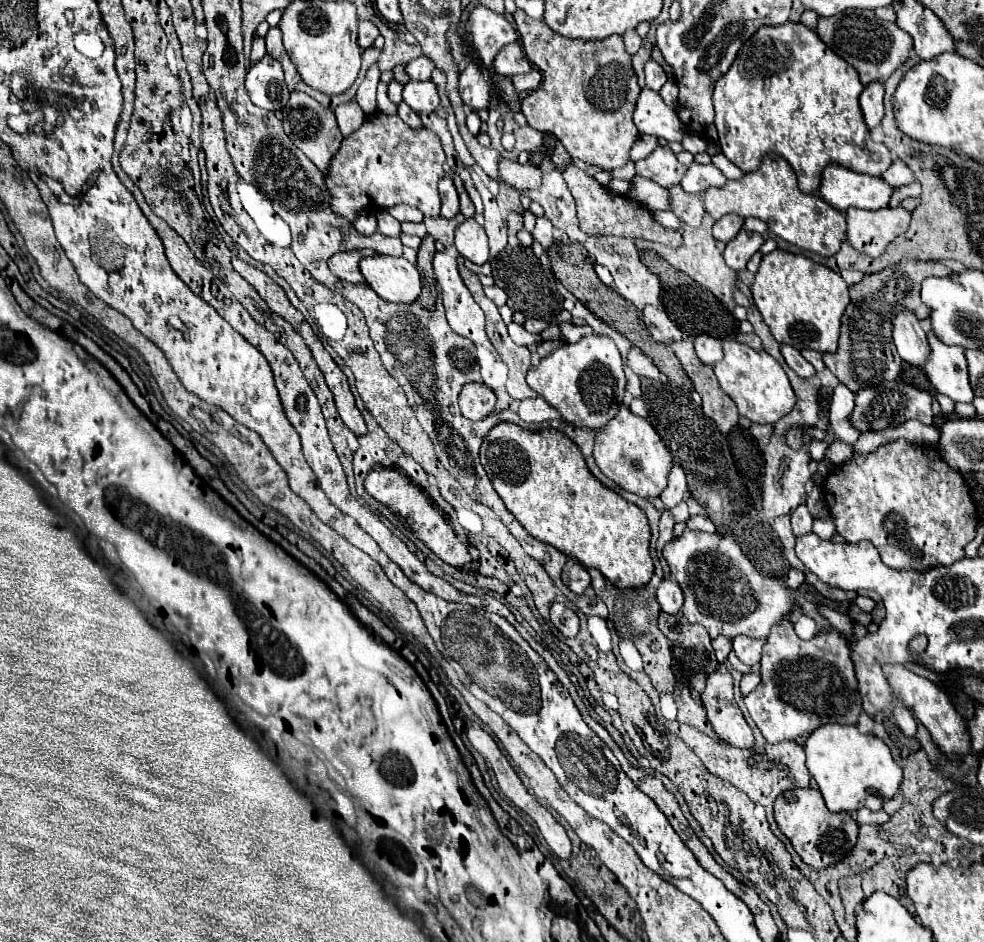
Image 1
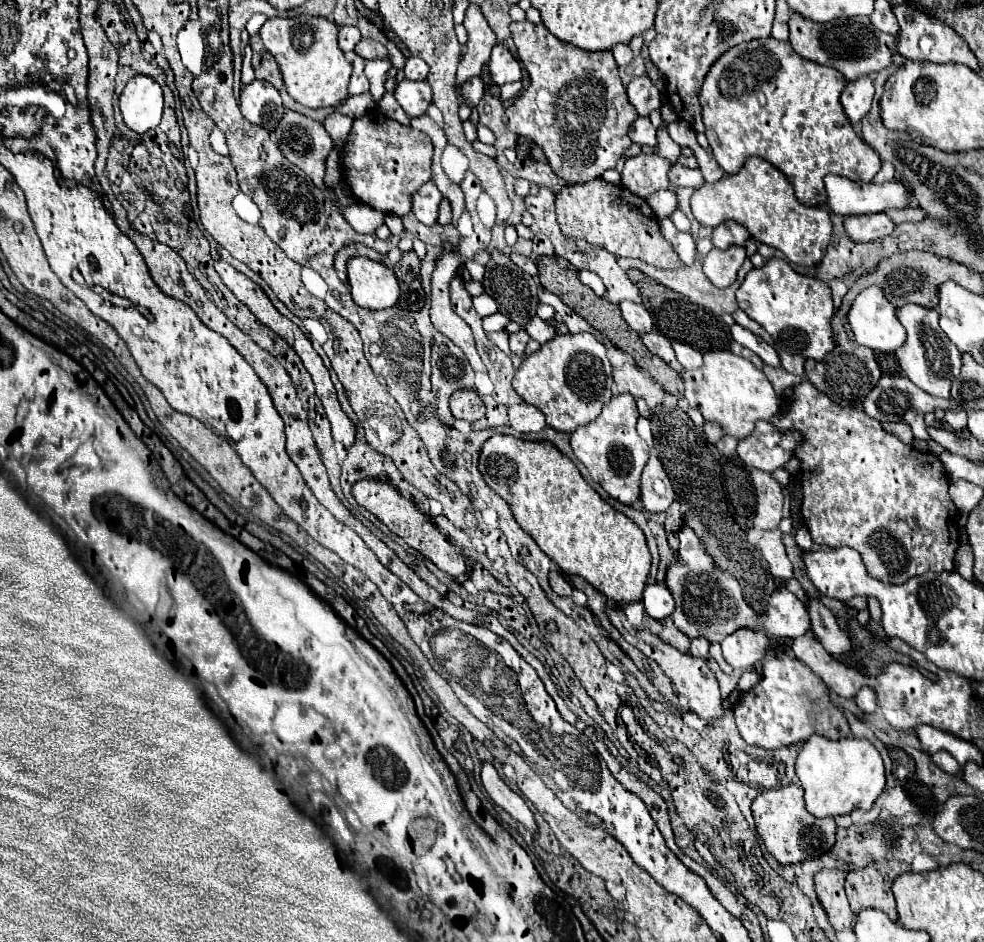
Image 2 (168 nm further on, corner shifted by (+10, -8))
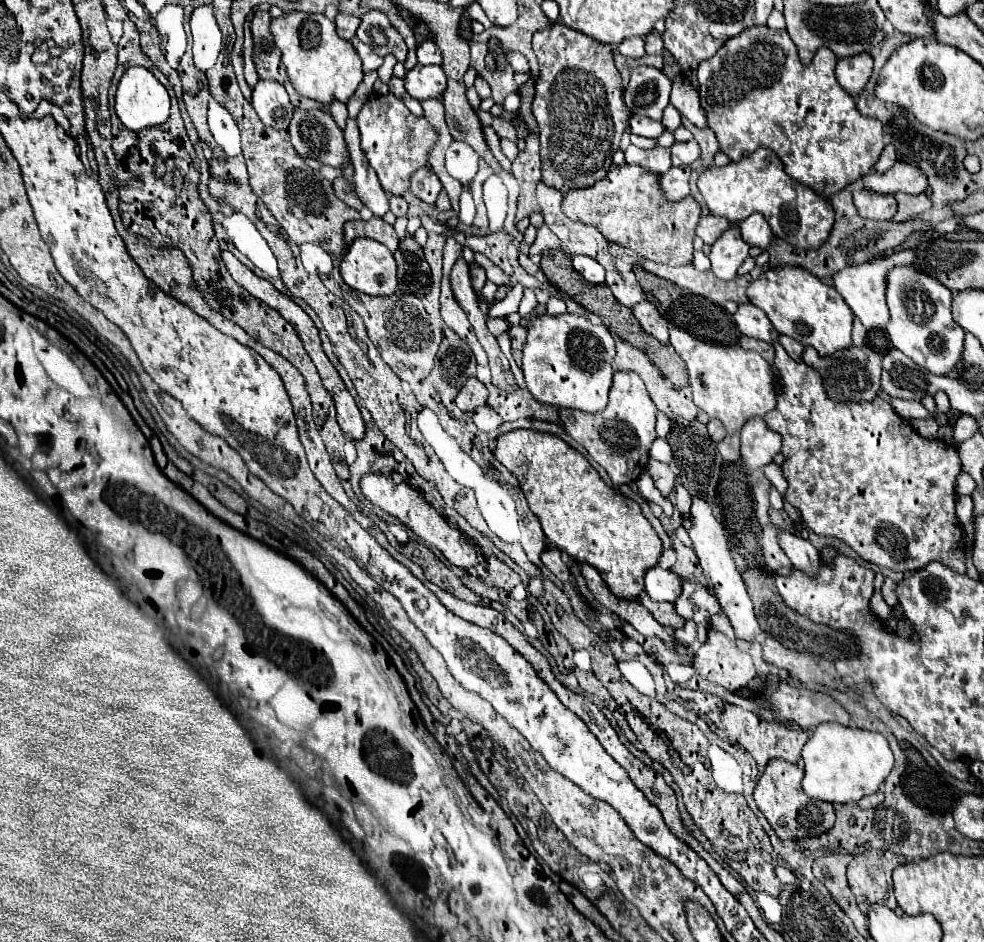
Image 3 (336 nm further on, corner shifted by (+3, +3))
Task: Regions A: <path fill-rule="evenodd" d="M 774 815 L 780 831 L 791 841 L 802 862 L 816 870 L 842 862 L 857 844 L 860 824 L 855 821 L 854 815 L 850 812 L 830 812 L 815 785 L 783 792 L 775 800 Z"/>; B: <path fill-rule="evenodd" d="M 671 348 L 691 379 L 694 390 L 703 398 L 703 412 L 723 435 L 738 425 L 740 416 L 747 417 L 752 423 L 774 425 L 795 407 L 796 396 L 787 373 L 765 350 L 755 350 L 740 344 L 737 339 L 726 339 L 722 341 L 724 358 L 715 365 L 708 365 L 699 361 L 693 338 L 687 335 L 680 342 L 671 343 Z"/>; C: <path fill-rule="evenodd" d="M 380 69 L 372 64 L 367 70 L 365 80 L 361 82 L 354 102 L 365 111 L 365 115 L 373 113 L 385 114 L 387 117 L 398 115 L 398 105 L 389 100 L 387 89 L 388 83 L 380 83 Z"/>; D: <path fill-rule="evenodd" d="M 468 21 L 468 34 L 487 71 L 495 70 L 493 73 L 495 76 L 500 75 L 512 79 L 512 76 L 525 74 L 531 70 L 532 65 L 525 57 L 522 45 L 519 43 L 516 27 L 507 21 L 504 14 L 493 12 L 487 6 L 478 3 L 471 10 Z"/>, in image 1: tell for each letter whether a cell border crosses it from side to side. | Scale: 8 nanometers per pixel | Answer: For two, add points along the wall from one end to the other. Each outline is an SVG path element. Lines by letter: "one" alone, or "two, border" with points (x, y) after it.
A: one
B: two, border (713, 365), (712, 368), (718, 385), (736, 405), (740, 415)
C: two, border (379, 82), (375, 93), (376, 112)
D: two, border (518, 42), (507, 43), (494, 56), (491, 69)

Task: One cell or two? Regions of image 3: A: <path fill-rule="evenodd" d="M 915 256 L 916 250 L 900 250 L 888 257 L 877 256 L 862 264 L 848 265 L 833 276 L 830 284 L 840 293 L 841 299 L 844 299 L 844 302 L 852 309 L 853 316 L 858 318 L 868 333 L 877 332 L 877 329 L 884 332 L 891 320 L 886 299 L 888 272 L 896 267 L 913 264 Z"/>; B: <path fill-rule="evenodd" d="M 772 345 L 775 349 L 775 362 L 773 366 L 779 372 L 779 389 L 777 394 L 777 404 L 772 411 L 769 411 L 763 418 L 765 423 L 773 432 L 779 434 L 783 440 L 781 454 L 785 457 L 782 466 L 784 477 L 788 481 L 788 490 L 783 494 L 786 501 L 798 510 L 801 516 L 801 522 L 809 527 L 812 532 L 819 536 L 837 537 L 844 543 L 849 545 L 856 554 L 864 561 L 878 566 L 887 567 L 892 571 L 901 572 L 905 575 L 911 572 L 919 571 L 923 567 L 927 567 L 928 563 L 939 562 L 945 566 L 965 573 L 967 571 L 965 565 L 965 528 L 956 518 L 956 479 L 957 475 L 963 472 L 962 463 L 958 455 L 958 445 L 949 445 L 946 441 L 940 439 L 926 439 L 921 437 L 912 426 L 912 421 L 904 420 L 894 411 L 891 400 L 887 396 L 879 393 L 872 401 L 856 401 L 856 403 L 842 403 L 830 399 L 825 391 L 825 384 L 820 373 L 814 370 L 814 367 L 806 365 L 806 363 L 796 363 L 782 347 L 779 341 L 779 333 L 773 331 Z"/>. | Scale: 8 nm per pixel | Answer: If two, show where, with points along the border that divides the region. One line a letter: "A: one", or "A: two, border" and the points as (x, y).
A: one
B: one

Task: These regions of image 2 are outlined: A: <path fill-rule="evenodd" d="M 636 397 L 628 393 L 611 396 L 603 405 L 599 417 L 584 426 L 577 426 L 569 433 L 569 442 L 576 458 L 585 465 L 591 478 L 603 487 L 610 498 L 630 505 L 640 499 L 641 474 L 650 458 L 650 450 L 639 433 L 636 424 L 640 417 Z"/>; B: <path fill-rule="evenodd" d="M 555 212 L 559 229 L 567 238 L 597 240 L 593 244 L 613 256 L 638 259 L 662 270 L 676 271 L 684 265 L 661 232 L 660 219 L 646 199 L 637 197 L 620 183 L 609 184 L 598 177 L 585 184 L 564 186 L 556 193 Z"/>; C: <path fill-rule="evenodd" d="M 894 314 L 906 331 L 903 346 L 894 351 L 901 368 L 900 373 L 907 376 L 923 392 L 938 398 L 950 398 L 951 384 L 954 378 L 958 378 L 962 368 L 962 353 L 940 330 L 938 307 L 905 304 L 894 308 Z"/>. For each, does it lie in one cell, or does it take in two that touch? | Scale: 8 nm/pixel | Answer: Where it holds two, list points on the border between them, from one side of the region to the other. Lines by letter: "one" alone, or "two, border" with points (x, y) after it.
A: one
B: one
C: one

